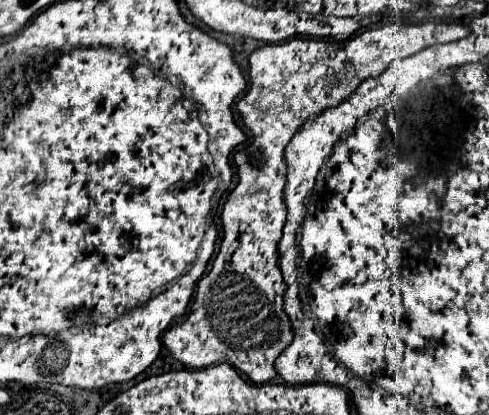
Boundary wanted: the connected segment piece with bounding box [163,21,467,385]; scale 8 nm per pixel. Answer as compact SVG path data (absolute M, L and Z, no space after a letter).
M395 21L373 29L365 29L363 33L353 35L343 43L295 37L279 45L267 45L253 51L249 59L251 89L237 103L237 111L241 113L243 123L249 127L251 143L235 155L235 165L239 169L239 185L231 191L221 213L223 241L221 241L219 255L213 261L213 269L197 283L197 293L191 303L189 315L185 315L185 319L179 325L171 327L163 335L165 347L177 361L181 361L189 369L205 369L215 363L229 363L241 373L245 373L251 383L257 385L277 377L273 369L275 357L293 339L289 317L283 311L285 283L277 267L277 259L279 259L277 243L281 239L281 229L287 217L287 211L283 207L283 187L285 187L285 173L287 173L287 165L283 159L285 145L303 125L303 121L313 119L323 109L337 105L341 99L347 99L361 81L383 73L393 59L409 57L425 47L437 43L451 43L463 39L465 35L467 35L467 27L459 21L425 21L419 24Z

